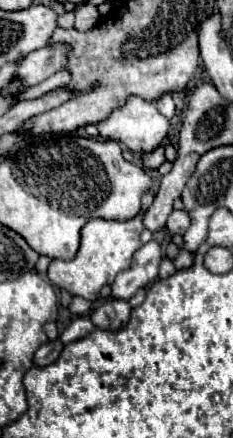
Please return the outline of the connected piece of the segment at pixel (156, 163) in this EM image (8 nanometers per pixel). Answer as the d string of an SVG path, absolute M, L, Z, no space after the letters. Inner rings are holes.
M167 138L167 140L163 140L155 150L151 150L149 154L143 154L141 156L141 162L143 162L143 166L147 168L147 170L157 170L163 162L165 162L165 148L171 144L171 140Z

